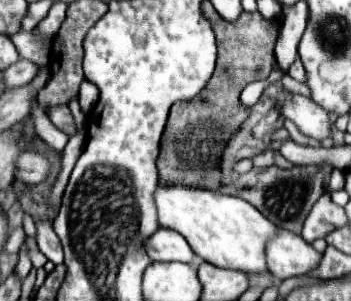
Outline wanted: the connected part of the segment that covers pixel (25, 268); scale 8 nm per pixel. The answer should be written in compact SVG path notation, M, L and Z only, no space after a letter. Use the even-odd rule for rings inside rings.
M24 237L24 243L20 247L20 261L16 265L16 273L20 279L24 279L24 275L28 275L30 269L32 269L32 265L30 265L30 255L28 255L28 247L26 247L26 237Z

